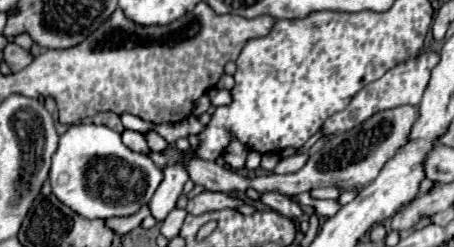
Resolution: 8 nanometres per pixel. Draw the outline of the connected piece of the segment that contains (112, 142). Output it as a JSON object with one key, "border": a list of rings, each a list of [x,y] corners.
{"border":[[[94,123],[72,125],[58,141],[58,151],[52,157],[50,183],[54,195],[72,211],[86,219],[128,217],[150,203],[164,173],[154,161],[128,149],[120,133]]]}

